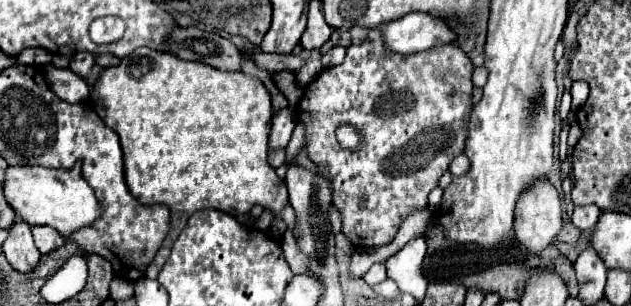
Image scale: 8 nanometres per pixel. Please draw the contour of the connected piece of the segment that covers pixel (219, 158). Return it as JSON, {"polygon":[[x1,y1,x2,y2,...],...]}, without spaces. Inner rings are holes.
{"polygon":[[141,47,141,49,135,49,133,53,125,55,121,59,121,63,117,67,109,67,109,69,103,69,103,73,99,75,99,79,95,81,95,85,91,87,89,91,89,99,93,103,93,109,99,113,99,117,111,127,115,129,115,133,119,135,121,139,121,149,123,149,123,163,125,163,125,183,127,183,127,189,129,193,141,203,141,205,153,205,153,203,163,203,171,209,173,213,173,221,171,221,171,231,165,239,165,243,161,245,161,251,155,255,155,261,149,265,147,269,147,277,149,279,157,279,163,263,167,261,167,255,177,239,177,235,183,231,183,227,187,225,187,219,199,211,199,209,217,209,217,211,223,211,223,213,229,213,229,215,243,215,243,213,249,213,249,209,253,205,261,205,265,209,271,209,275,213,275,219,281,219,281,209,289,203,287,199,287,189,285,189,285,183,277,177,275,169,267,165,267,137,269,137,269,131,271,131,271,117,273,117,273,111,271,111,271,97,269,97,269,91,263,87,263,83,259,79,253,79,253,77,247,77,243,73,227,73,227,71,215,71,213,67,207,67,203,63,195,63,195,61,183,61,171,53,161,53,161,51,153,51,149,47]]}

